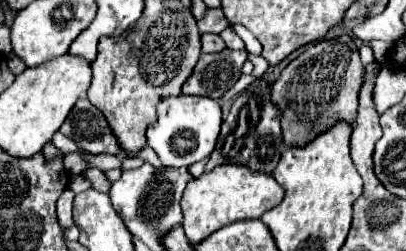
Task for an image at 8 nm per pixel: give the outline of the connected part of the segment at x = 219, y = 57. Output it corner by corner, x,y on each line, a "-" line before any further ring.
222,50
216,54
202,54
194,72
184,82
184,94
208,96
220,100
240,78
242,64
246,62
246,50

